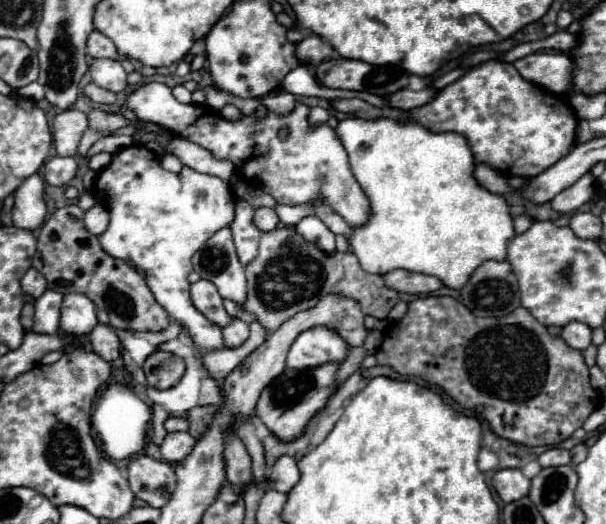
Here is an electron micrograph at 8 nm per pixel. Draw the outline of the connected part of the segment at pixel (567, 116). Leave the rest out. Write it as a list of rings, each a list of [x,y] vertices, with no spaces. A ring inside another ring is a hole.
[[[485,61],[461,79],[447,85],[437,93],[437,97],[413,111],[401,109],[379,109],[363,99],[335,99],[331,101],[335,111],[353,113],[355,117],[377,119],[377,117],[411,117],[429,131],[455,131],[467,137],[475,163],[487,163],[501,173],[535,177],[563,159],[575,147],[575,127],[577,115],[565,99],[535,87],[533,83],[521,81],[521,75],[511,63]]]

